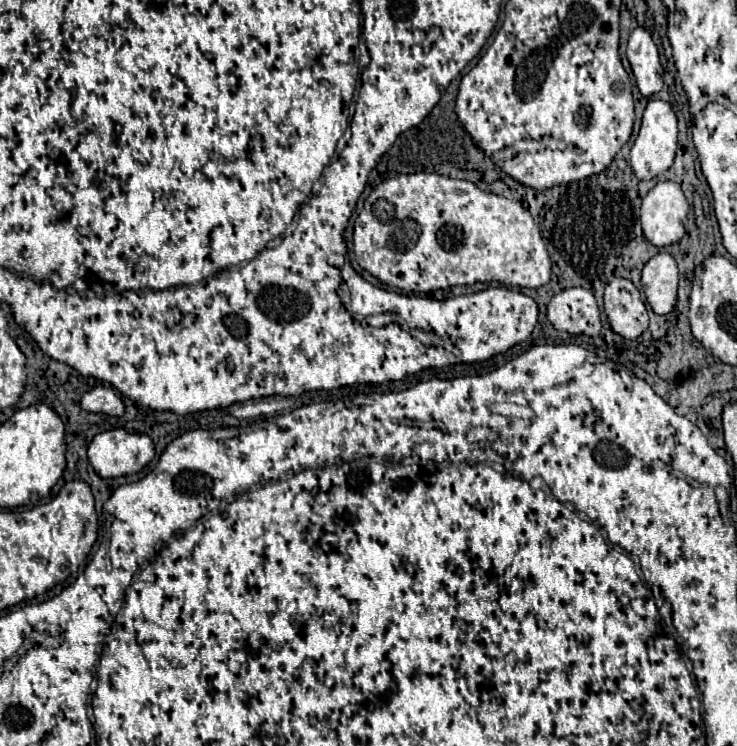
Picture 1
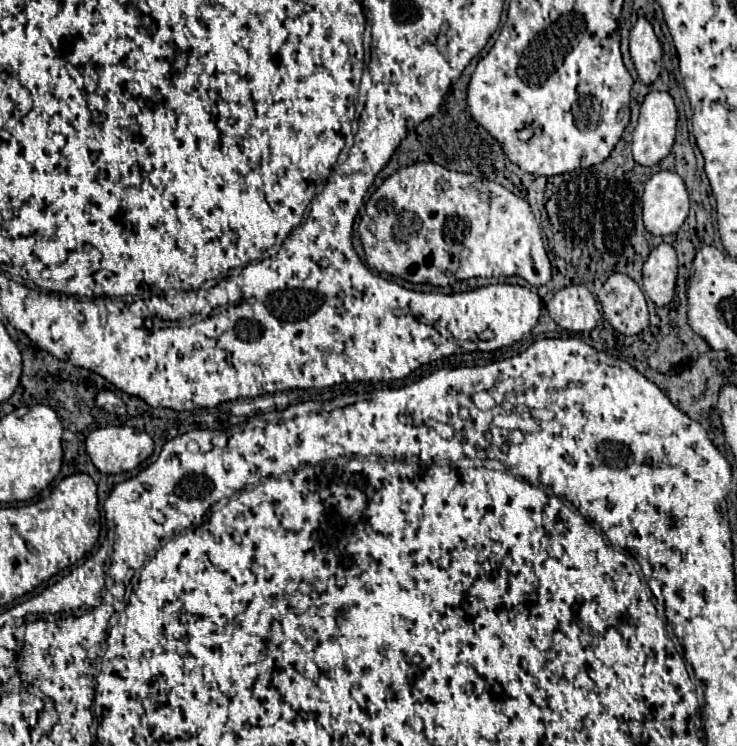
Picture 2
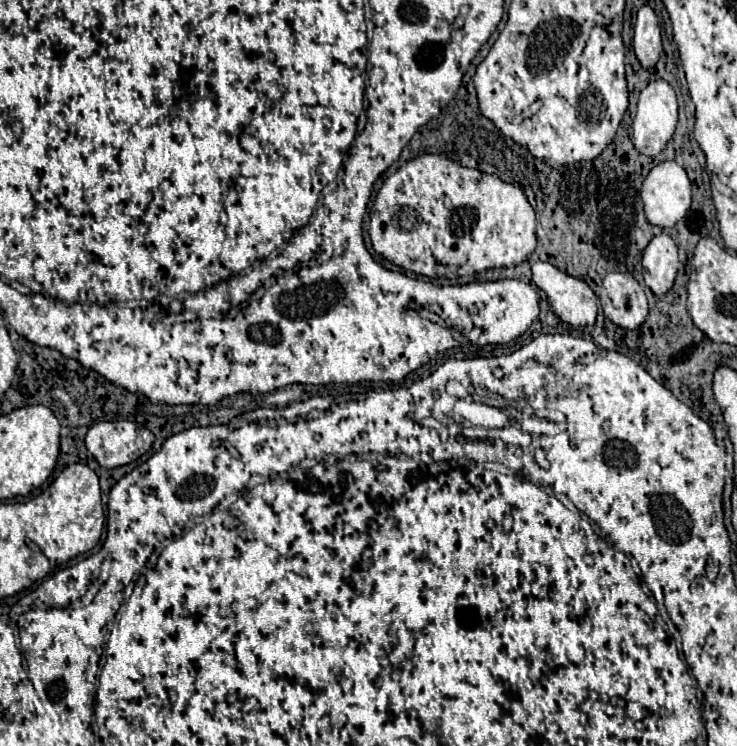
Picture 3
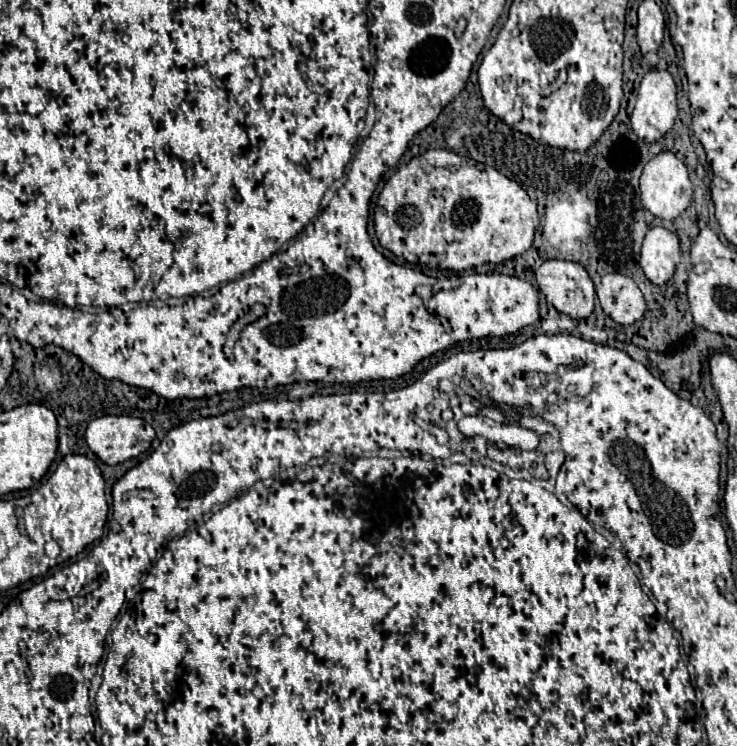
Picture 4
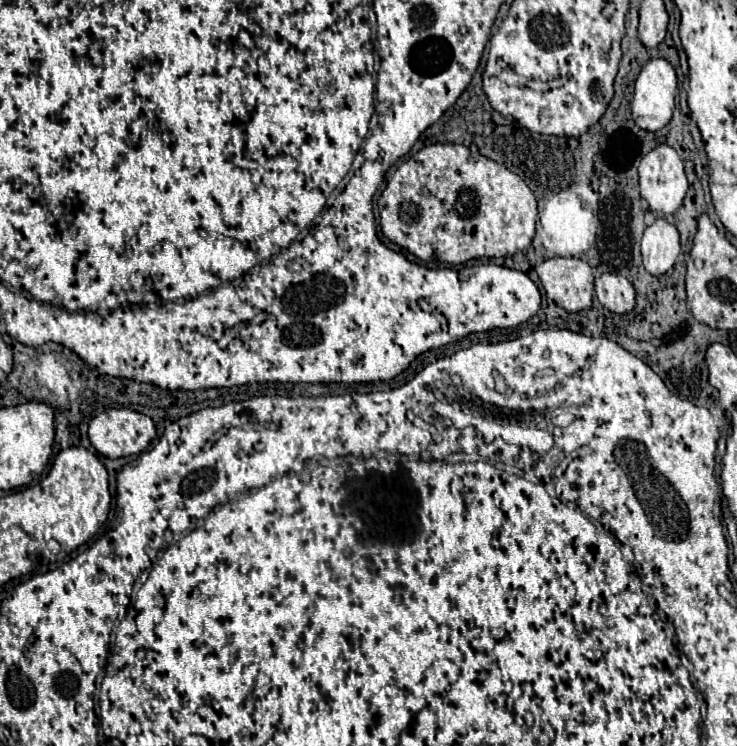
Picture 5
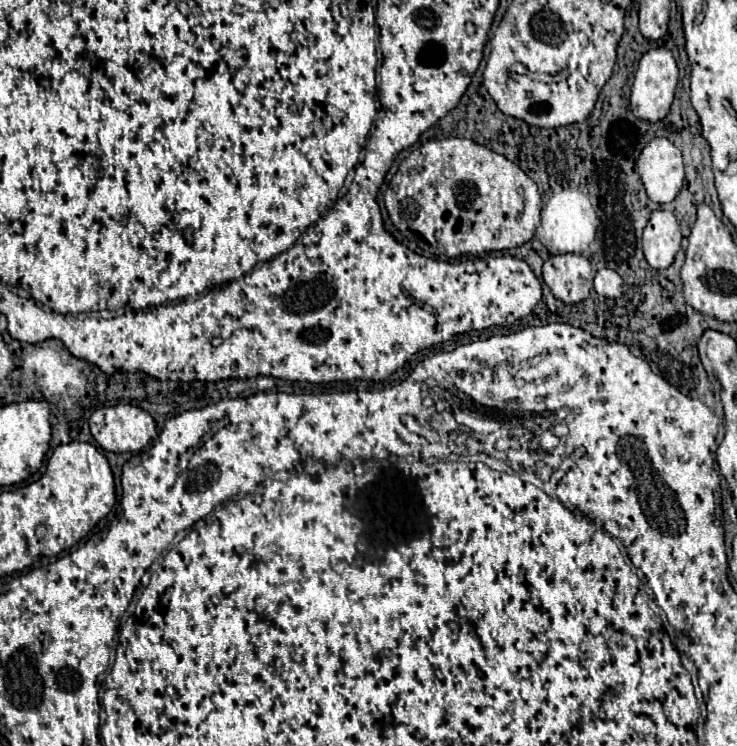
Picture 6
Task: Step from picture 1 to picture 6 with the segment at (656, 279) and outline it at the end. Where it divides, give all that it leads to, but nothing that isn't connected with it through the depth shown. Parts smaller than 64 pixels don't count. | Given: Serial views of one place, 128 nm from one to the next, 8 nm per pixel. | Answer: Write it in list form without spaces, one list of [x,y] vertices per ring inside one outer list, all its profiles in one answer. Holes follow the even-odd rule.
[[[654,210],[642,236],[644,258],[656,270],[668,268],[680,250],[680,226],[670,210]]]

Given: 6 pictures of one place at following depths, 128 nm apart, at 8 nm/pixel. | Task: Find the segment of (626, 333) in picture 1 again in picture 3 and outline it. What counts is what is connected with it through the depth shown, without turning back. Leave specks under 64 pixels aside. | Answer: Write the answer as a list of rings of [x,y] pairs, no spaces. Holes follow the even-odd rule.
[[[422,154],[384,180],[370,210],[368,234],[372,238],[372,248],[380,256],[404,270],[434,278],[434,260],[444,266],[454,266],[456,276],[520,264],[537,244],[536,227],[534,208],[520,188],[480,170],[460,166],[446,156]],[[550,263],[532,265],[532,281],[548,294],[554,314],[572,326],[592,326],[596,320],[596,294],[592,288]],[[612,272],[604,278],[600,290],[604,316],[616,326],[638,328],[648,316],[648,300],[642,286],[630,274]]]

